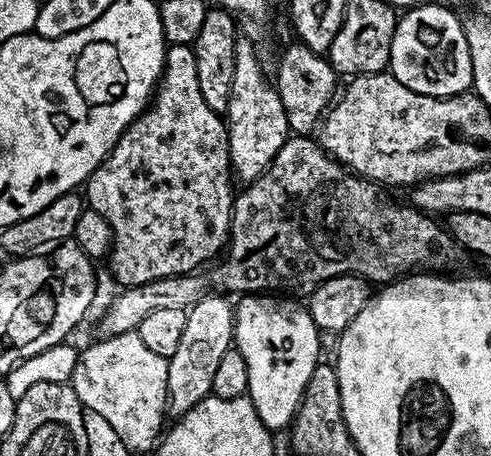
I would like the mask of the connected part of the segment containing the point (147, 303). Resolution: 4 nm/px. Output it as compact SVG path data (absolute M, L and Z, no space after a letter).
M293 134L269 163L269 169L258 180L236 193L233 219L227 251L204 270L184 276L168 276L151 282L125 286L109 304L109 309L97 324L98 337L137 331L139 322L155 310L193 308L206 294L297 294L312 290L327 278L355 272L370 282L392 282L402 274L428 270L445 274L461 260L463 249L444 227L436 224L432 215L419 211L408 203L396 204L384 196L374 181L349 171L330 156L316 139L305 134Z

